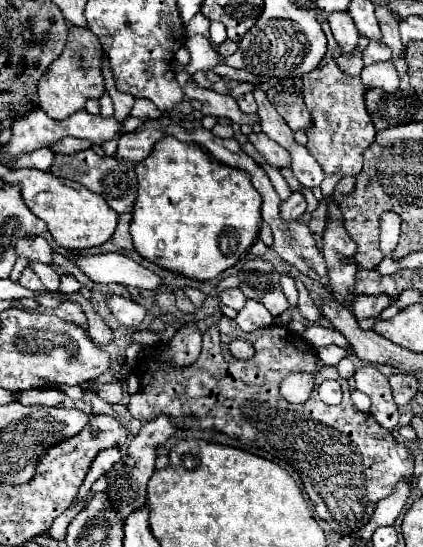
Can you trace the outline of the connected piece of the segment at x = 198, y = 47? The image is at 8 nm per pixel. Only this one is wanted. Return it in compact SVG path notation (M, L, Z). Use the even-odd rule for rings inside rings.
M203 34L189 36L185 46L191 52L191 62L185 68L187 72L195 74L197 70L211 70L213 66L219 64L219 56L217 56L217 52L213 52L211 44L207 42L207 36L203 36Z

